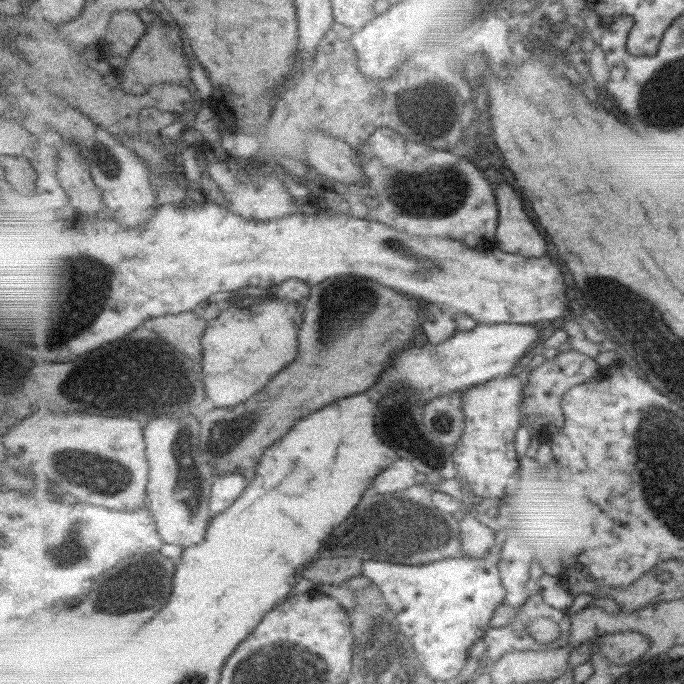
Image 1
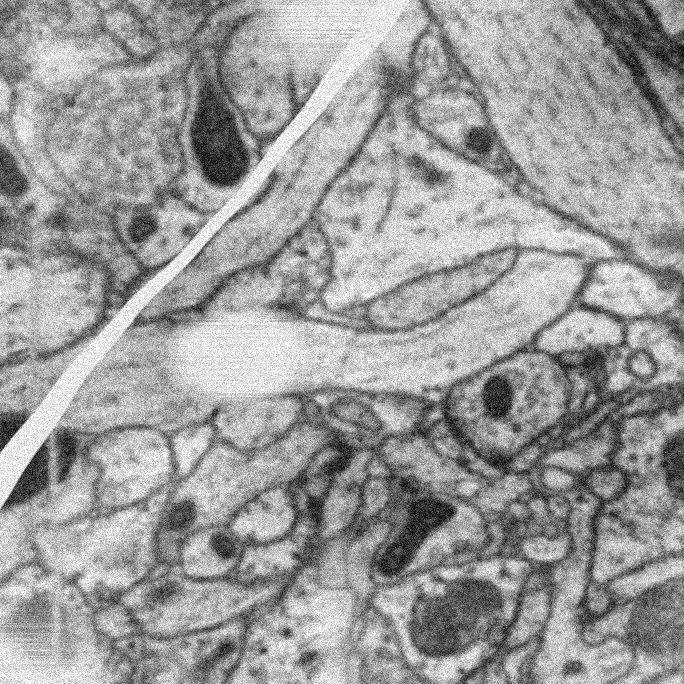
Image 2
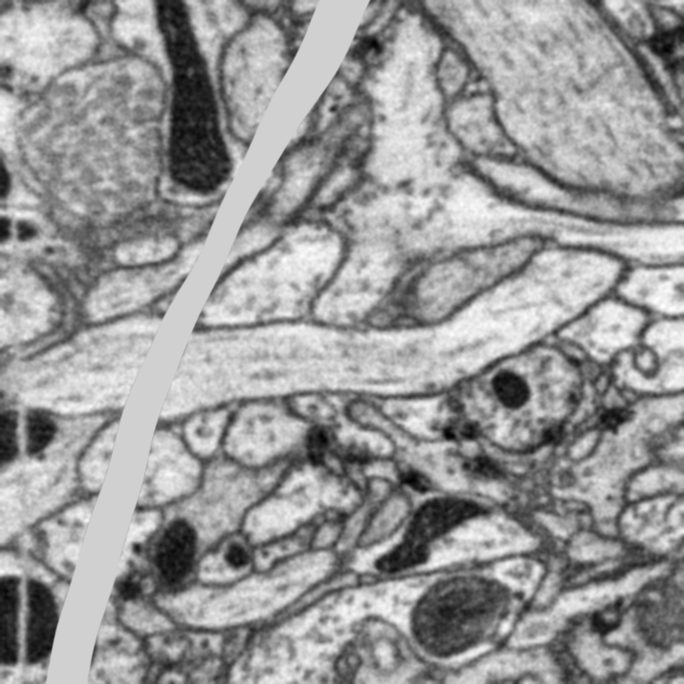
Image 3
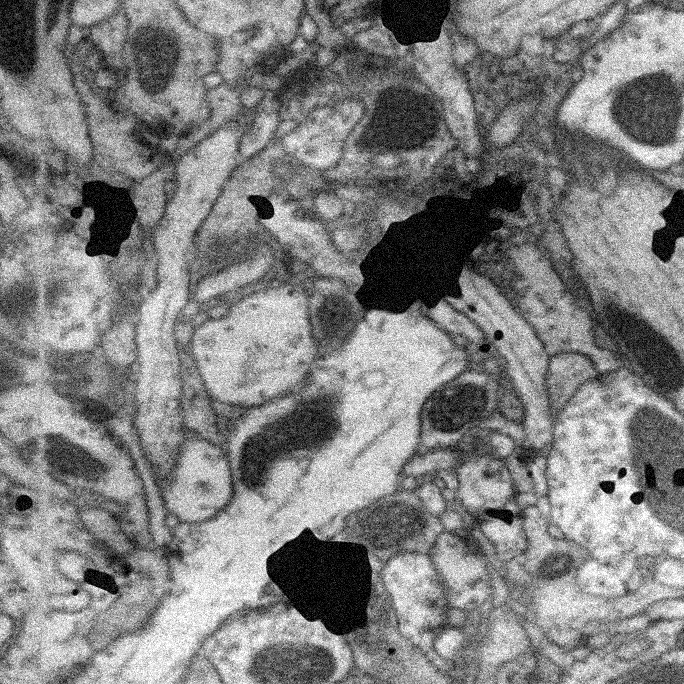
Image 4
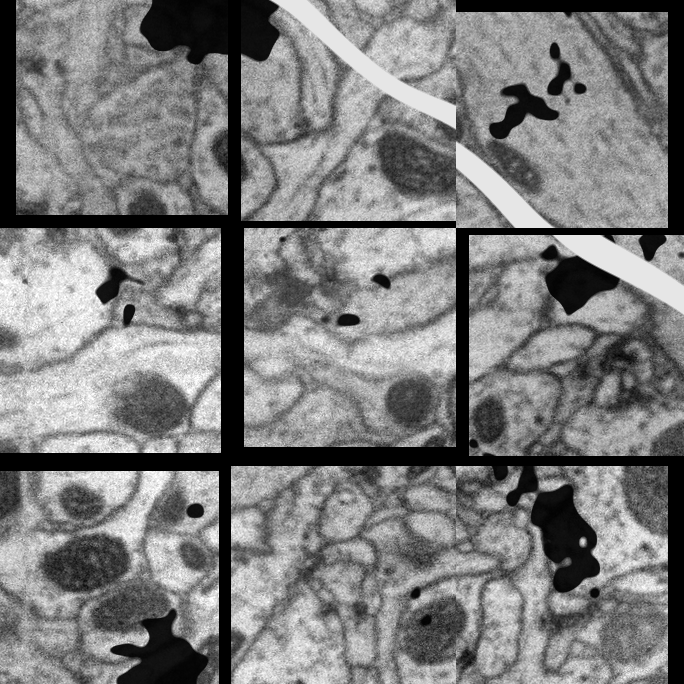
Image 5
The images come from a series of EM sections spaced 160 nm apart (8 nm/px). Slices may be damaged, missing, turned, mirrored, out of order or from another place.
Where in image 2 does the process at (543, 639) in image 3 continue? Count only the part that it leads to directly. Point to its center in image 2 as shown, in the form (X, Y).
(627, 587)

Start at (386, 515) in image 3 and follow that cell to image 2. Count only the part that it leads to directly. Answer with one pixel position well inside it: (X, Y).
(360, 556)

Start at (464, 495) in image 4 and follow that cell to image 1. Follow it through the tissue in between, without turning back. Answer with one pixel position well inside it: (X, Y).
(487, 456)

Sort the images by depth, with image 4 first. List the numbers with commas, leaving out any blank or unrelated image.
4, 1, 5, 2, 3

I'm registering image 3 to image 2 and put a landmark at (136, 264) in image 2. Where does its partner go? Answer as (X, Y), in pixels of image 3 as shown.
(118, 259)

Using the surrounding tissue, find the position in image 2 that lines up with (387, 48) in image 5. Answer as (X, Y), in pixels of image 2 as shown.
(380, 69)

